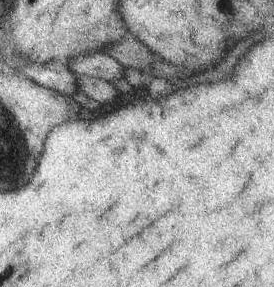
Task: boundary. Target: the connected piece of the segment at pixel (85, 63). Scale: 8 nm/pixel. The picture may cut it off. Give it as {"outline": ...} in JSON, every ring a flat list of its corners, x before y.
{"outline":[[106,52,89,53,67,62,69,69,80,76,99,78,108,82,123,79,125,67]]}

